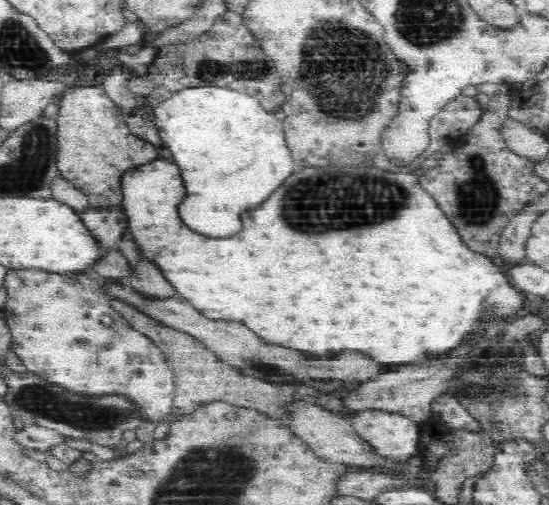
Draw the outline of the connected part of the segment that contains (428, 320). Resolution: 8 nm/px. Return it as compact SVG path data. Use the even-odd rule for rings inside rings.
M158 156L158 157L156 157L156 158L155 158L155 159L153 159L153 160L151 160L151 161L149 161L149 162L147 162L147 163L143 163L143 165L141 165L141 167L135 167L135 169L129 169L129 171L127 171L127 173L125 173L125 175L123 175L123 199L122 199L122 203L121 203L121 204L122 204L122 205L123 205L123 206L124 206L124 210L125 210L125 211L126 211L126 214L127 214L127 217L128 217L128 218L129 218L129 225L128 225L128 227L129 227L129 229L131 229L131 233L132 233L132 235L133 235L133 239L135 239L135 242L136 242L136 244L135 244L135 246L136 246L136 247L139 247L139 248L141 248L141 254L143 254L143 256L145 256L145 258L147 258L147 259L149 259L149 261L154 261L154 262L155 262L155 263L156 263L156 264L157 264L157 265L158 265L158 266L159 266L159 267L160 267L160 268L161 268L161 271L163 271L163 275L165 275L165 277L167 277L167 278L168 278L168 280L169 280L169 281L170 281L170 282L171 282L171 283L173 283L173 284L174 284L174 286L175 286L175 289L176 289L176 290L177 290L177 291L178 291L178 293L179 293L179 294L180 294L180 295L182 295L182 296L183 296L183 297L184 297L184 298L185 298L185 299L187 299L187 301L189 301L189 303L192 303L192 304L193 304L193 307L196 307L196 308L197 308L197 309L198 309L198 310L199 310L199 311L201 311L201 313L205 313L205 314L206 314L206 316L207 316L207 317L210 317L210 318L219 318L219 317L231 317L231 319L237 319L237 321L243 321L243 323L245 323L245 325L247 325L247 327L249 327L249 329L255 329L255 333L259 333L259 335L261 335L261 337L267 337L267 341L279 341L279 345L287 345L287 347L293 347L293 349L301 349L301 351L311 351L311 353L313 353L313 354L317 354L317 356L327 356L327 355L330 355L330 354L335 354L335 353L331 353L331 351L345 351L345 349L353 349L353 351L361 351L361 353L365 353L365 355L369 355L369 357L371 357L371 359L374 359L374 360L375 360L375 361L376 361L376 362L378 362L378 363L379 363L379 364L380 364L380 365L389 365L389 363L411 363L411 361L425 361L425 362L434 362L434 361L435 361L435 360L441 360L441 361L443 361L443 360L446 360L446 359L447 359L447 358L448 358L448 357L451 357L451 356L458 356L458 353L459 353L459 351L467 351L467 353L469 353L469 351L475 351L475 349L477 349L477 345L479 345L479 339L481 339L481 337L482 337L482 336L483 336L483 334L484 334L484 333L485 333L485 331L487 331L487 329L489 329L489 328L491 328L491 327L492 327L492 326L493 326L493 325L497 325L497 323L501 323L501 321L505 321L505 319L509 319L509 317L511 317L511 316L512 316L512 315L515 315L515 313L517 313L517 311L519 311L519 309L521 309L521 308L522 308L522 307L523 307L523 305L525 305L525 298L528 298L528 299L529 299L529 298L532 298L532 296L530 296L530 295L529 295L529 294L528 294L528 293L527 293L527 292L525 292L525 291L522 291L522 290L521 290L521 289L519 289L519 288L517 288L517 287L516 287L516 286L515 286L515 285L514 285L514 284L513 284L513 283L512 283L512 282L511 282L511 279L510 279L510 278L509 278L509 276L508 276L508 275L507 275L507 273L506 273L506 270L505 270L505 265L504 265L504 264L503 264L503 263L502 263L502 262L500 262L500 261L499 261L499 260L498 260L498 259L495 259L495 261L493 261L493 259L491 259L491 256L487 256L487 255L486 255L486 254L485 254L485 253L479 253L479 251L473 251L473 250L471 250L471 247L470 247L470 246L469 246L469 245L467 245L467 243L466 243L466 242L463 242L463 239L461 239L461 235L459 235L459 231L457 231L457 227L455 227L455 225L453 225L453 223L451 223L451 221L449 221L449 217L447 217L447 215L445 215L445 213L443 213L443 211L441 211L441 207L439 207L439 205L437 205L437 201L435 201L435 199L433 199L433 197L431 197L431 195L429 195L429 193L427 193L427 191L425 191L425 189L423 189L423 187L421 187L421 185L419 185L419 181L417 181L417 175L413 175L413 173L391 173L391 171L383 171L383 169L379 169L379 167L365 167L365 165L325 165L325 167L311 167L311 165L309 165L309 167L303 167L303 169L299 169L299 171L295 171L295 173L293 173L293 175L291 175L291 177L287 177L287 181L283 181L283 185L281 185L281 187L279 187L279 189L275 189L275 191L273 191L273 193L271 193L271 195L269 195L269 197L267 197L267 199L265 199L265 201L263 201L263 203L261 203L261 205L259 205L259 207L255 207L255 209L249 209L249 211L245 211L245 213L243 213L243 215L242 215L242 217L243 217L243 229L241 229L241 231L239 231L239 233L237 233L237 235L233 235L233 237L213 237L213 236L212 236L212 235L207 235L207 234L206 234L206 233L201 233L201 232L200 232L200 231L199 231L199 230L197 230L197 229L191 229L191 228L190 228L190 226L189 226L189 225L187 225L187 224L186 224L186 223L185 223L185 222L184 222L184 221L183 221L183 220L182 220L182 217L181 217L181 216L180 216L180 213L179 213L179 210L178 210L178 205L179 205L179 204L181 204L181 203L182 203L182 201L183 201L183 200L185 200L185 199L186 199L186 198L187 198L187 197L190 197L190 196L189 196L189 195L188 195L188 193L187 193L187 188L186 188L186 183L185 183L185 180L183 180L183 170L181 170L181 168L180 168L180 167L179 167L179 166L178 166L178 162L177 162L177 161L174 161L174 162L173 162L173 161L169 161L169 160L165 160L165 159L163 159L163 158L161 158L161 157L159 157L159 156Z

